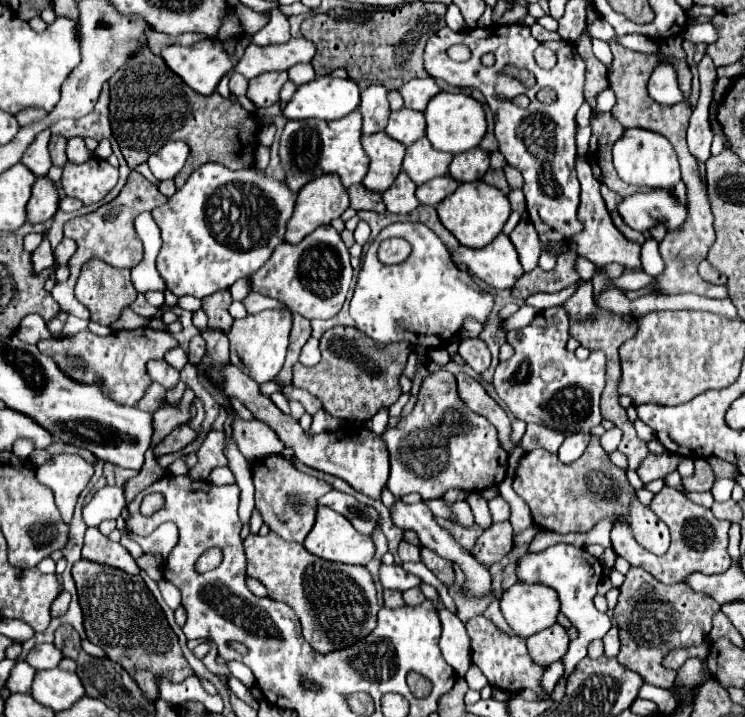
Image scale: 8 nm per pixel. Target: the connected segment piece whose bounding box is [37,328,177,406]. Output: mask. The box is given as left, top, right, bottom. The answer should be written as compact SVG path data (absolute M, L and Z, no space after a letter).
M153 328L123 330L123 332L109 334L105 338L95 336L89 330L83 330L63 340L55 340L55 338L41 340L37 348L43 354L51 356L59 364L59 368L63 368L63 372L67 372L69 376L75 376L75 380L83 384L101 382L103 392L119 400L119 404L133 406L145 396L145 390L151 384L151 378L147 374L147 362L163 358L163 354L173 346L171 342L177 342L177 340L169 332L159 332Z

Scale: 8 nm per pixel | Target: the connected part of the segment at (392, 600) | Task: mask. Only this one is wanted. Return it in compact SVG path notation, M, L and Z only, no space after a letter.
M385 590L383 600L385 600L385 608L399 608L405 604L403 592L399 592L399 590Z

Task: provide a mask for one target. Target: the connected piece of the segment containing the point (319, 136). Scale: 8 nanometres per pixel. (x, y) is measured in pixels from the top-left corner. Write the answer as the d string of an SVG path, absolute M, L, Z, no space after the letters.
M359 110L331 122L317 120L317 118L309 118L301 122L289 120L281 132L279 156L285 168L285 180L291 186L291 190L299 192L303 184L313 180L315 176L329 174L329 172L339 174L345 188L361 182L369 166L369 158L361 146L361 126L363 126L363 118Z

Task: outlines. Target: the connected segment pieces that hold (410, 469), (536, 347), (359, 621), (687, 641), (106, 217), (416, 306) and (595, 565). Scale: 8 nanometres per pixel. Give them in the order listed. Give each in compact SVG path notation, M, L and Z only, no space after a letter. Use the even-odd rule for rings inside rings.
M437 370L431 372L427 378L423 378L419 394L417 394L417 403L413 412L405 416L395 428L385 428L381 436L391 452L391 476L387 482L387 488L393 492L395 498L401 498L409 492L421 494L423 500L433 500L441 498L449 488L459 488L459 490L471 490L471 492L483 492L485 488L497 486L505 472L507 472L507 452L503 450L503 466L499 464L501 458L501 444L497 440L497 430L495 426L469 410L465 402L457 394L457 382L455 376L449 374L447 370Z
M561 306L541 310L529 326L507 332L507 342L515 348L515 354L507 362L499 362L493 376L493 386L495 386L497 396L509 406L515 418L527 424L543 422L543 426L563 432L565 436L577 434L577 432L591 432L593 426L601 424L603 418L599 412L599 398L605 388L605 364L607 364L607 358L601 350L591 352L587 360L579 360L573 352L565 348L567 340L569 340L567 312L563 312Z
M269 532L267 536L249 534L245 538L245 556L247 576L259 580L273 600L285 602L295 610L305 640L319 654L343 650L375 630L379 602L373 576L365 566L323 560L309 554L303 544L287 542L275 536L275 532Z
M631 568L619 588L619 602L613 610L613 618L619 626L621 652L617 660L643 676L647 684L659 688L671 688L677 672L661 666L663 656L673 648L687 648L701 644L711 632L711 616L721 606L703 592L691 590L683 584L659 584L643 568Z
M131 172L129 180L113 202L97 208L91 214L77 216L77 218L73 218L65 224L65 236L73 238L79 248L77 248L75 256L69 260L69 268L71 268L69 278L65 282L57 282L53 292L51 292L63 312L67 312L71 316L77 316L77 318L83 318L83 320L89 320L89 312L83 312L81 302L73 296L73 288L75 288L75 282L79 278L81 266L87 260L97 258L97 260L103 260L109 266L115 266L115 268L135 268L143 260L143 244L139 244L139 236L135 236L135 228L131 228L133 218L139 212L153 210L153 208L159 208L159 206L167 204L167 200L169 198L161 194L156 185L149 182L141 174Z
M419 222L389 224L369 244L355 286L355 294L351 298L349 314L355 320L355 326L375 342L389 344L405 340L411 346L425 346L425 348L445 346L459 332L467 316L473 316L481 324L485 324L493 308L491 294L469 288L465 282L459 280L457 274L459 268L451 264L447 246L437 238L433 230L429 230ZM385 236L405 238L413 246L411 256L403 264L385 266L379 262L377 248L385 240Z
M555 544L539 554L525 554L519 562L517 576L521 582L551 586L559 594L561 612L579 630L579 636L575 640L571 640L569 650L561 658L563 668L567 668L567 674L569 674L571 668L575 668L587 656L587 644L597 638L603 638L609 632L609 628L613 626L611 618L607 614L601 614L593 604L593 598L597 594L597 584L603 578L601 562L597 558L591 558L583 548L575 548L569 544Z

